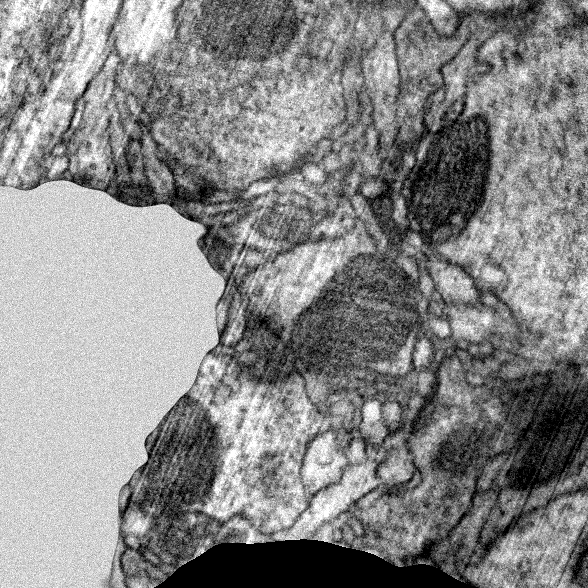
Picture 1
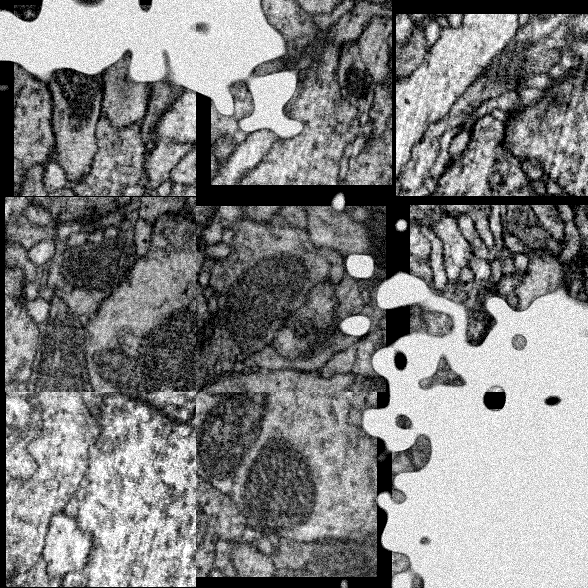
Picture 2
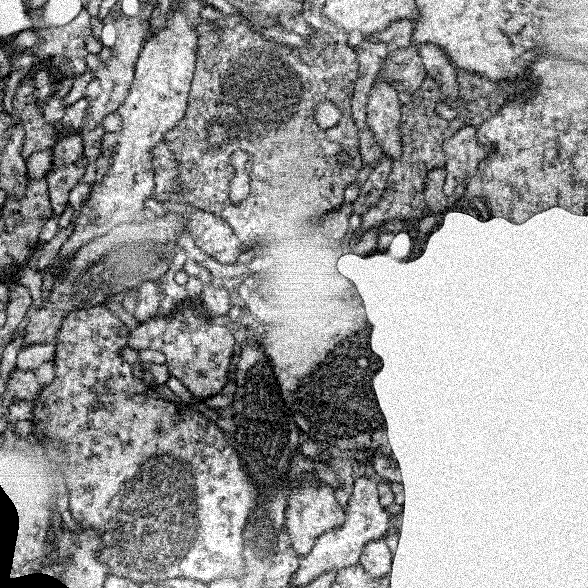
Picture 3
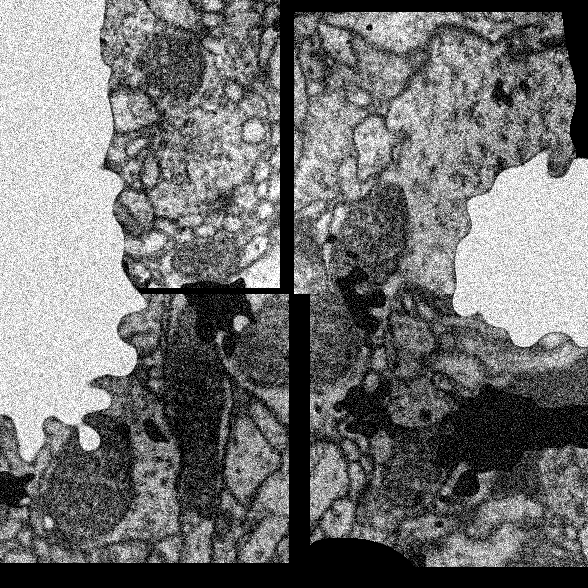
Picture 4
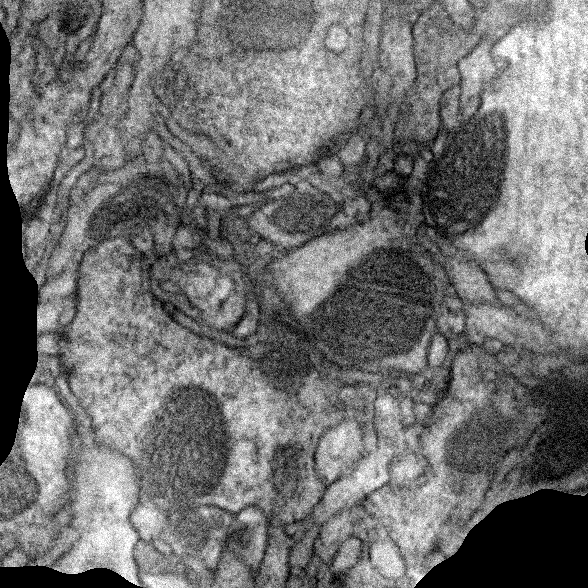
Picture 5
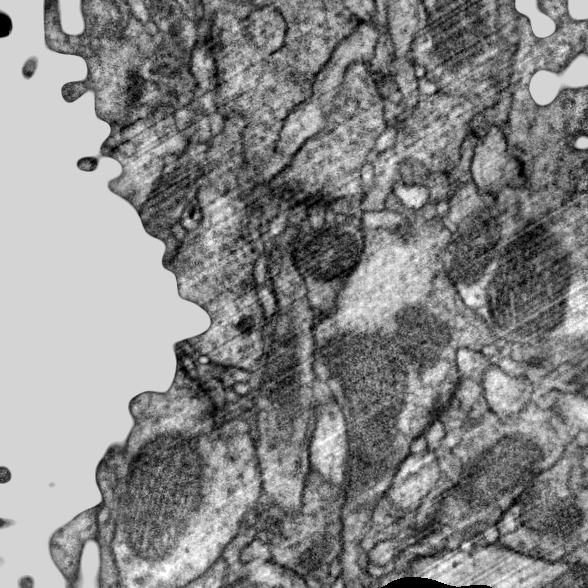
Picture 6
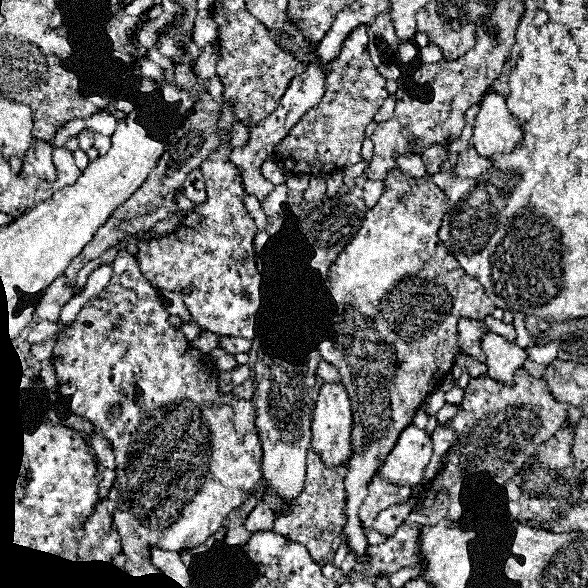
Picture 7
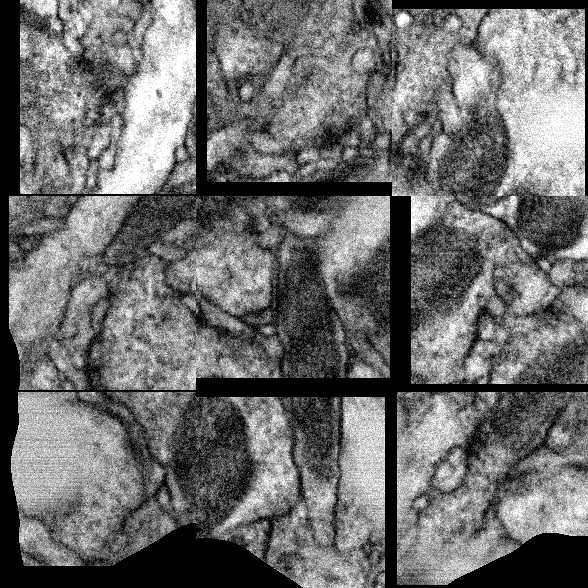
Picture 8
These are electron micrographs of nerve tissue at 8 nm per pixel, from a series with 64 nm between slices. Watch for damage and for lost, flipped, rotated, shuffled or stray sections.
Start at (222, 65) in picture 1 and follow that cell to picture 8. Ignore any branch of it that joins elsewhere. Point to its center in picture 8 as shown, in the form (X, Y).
(326, 96)

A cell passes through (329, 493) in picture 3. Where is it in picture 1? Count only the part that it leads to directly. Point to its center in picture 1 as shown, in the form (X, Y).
(325, 463)

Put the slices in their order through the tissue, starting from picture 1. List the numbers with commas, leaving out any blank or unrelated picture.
1, 5, 3, 4, 8, 2, 7, 6

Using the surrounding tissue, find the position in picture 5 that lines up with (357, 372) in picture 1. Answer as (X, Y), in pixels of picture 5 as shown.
(371, 366)

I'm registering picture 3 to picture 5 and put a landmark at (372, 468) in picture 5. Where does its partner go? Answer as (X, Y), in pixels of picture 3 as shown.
(344, 544)

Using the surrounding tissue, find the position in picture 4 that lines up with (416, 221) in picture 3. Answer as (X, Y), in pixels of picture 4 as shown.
(329, 207)

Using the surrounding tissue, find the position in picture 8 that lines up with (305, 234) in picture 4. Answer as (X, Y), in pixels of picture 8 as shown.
(407, 164)

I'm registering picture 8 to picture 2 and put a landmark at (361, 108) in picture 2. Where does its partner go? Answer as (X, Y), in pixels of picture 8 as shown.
(381, 36)

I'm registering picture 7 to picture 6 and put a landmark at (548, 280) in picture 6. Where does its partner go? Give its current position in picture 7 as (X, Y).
(550, 249)

